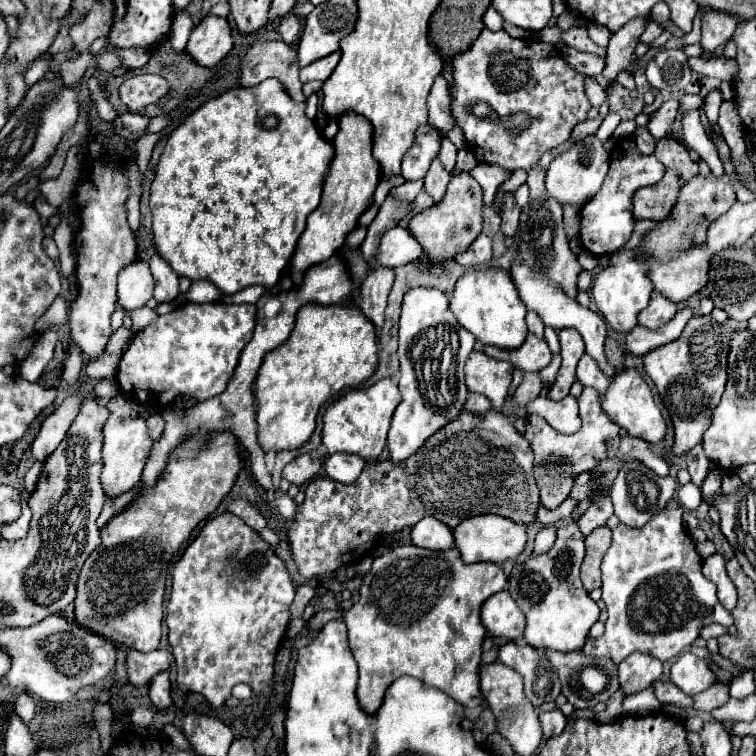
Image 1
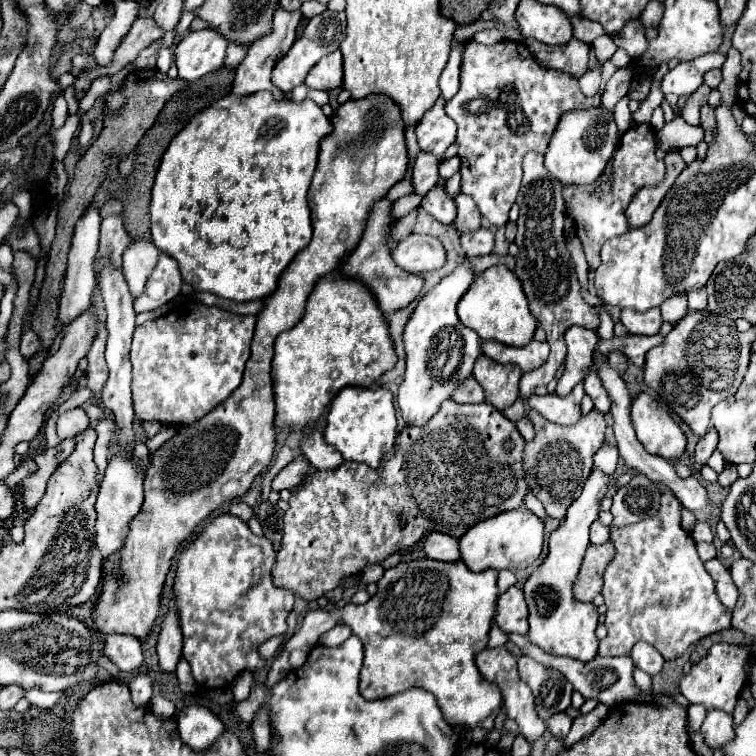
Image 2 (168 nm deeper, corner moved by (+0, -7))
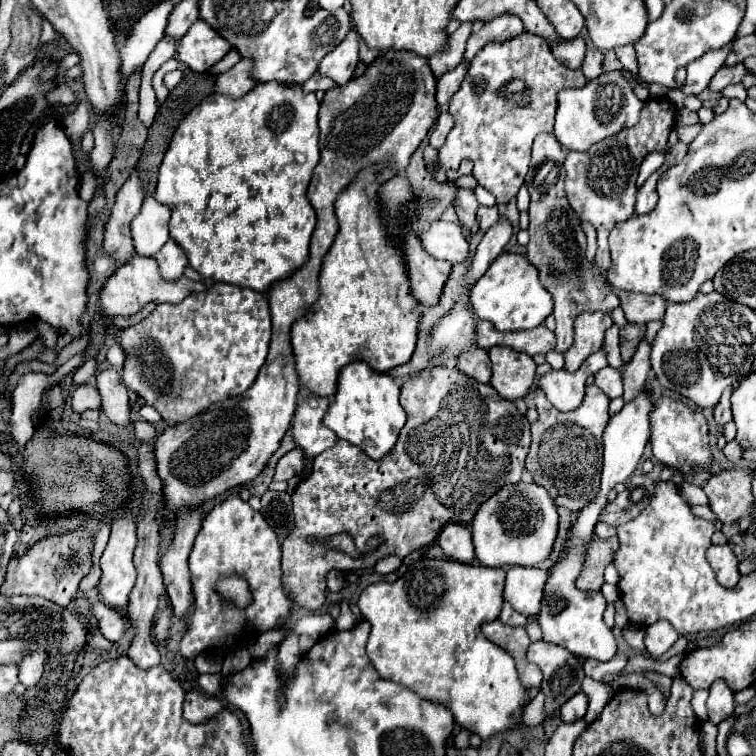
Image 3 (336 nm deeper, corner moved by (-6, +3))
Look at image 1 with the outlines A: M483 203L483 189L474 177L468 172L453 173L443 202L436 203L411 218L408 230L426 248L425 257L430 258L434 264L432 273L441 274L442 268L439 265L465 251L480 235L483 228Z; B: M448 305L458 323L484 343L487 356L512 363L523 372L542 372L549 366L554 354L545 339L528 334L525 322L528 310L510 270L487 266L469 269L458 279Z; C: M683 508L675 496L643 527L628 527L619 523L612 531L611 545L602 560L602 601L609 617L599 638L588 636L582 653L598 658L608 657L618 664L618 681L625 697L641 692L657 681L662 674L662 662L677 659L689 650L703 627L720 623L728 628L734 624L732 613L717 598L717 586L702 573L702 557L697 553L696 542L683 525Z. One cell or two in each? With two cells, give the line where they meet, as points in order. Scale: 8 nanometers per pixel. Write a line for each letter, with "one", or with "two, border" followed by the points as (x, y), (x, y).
A: one
B: two, border (528, 334), (520, 345), (514, 348), (503, 348), (494, 344), (485, 345)
C: two, border (661, 662), (654, 655), (635, 650), (617, 663)

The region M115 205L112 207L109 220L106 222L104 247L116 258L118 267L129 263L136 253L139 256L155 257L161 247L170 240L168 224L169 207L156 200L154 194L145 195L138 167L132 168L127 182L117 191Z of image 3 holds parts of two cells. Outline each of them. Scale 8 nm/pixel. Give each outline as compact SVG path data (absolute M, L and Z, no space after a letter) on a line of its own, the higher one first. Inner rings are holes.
M137 166L132 168L129 179L116 195L115 205L106 222L104 247L116 258L118 267L121 267L129 263L136 253L130 224L139 214L146 196Z
M154 194L144 198L139 214L130 224L136 254L155 257L161 247L170 240L168 224L170 221L169 207L156 200Z

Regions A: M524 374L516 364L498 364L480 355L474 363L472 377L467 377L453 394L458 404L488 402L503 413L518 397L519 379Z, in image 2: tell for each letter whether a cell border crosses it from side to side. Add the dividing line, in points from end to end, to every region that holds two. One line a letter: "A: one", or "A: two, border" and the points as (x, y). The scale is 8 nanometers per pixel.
A: two, border (472, 377), (482, 388), (484, 400)

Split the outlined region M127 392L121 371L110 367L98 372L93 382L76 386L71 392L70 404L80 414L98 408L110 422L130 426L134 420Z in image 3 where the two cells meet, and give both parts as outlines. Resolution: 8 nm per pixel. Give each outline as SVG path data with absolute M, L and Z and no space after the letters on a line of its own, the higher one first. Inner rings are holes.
M112 367L104 369L96 374L93 382L101 394L101 413L114 424L130 426L134 422L131 419L133 409L129 405L128 391L121 371Z
M94 382L76 386L71 392L70 404L73 410L82 414L87 409L101 409L102 398Z

